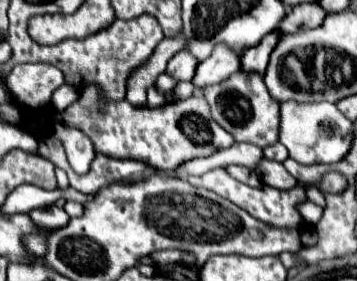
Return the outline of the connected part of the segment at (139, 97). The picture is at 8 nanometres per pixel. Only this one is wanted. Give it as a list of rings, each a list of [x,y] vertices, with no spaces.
[[[177,34],[175,38],[163,38],[159,46],[153,50],[153,54],[147,58],[147,62],[133,68],[129,76],[129,86],[127,86],[127,100],[133,106],[145,106],[147,88],[155,84],[157,76],[165,72],[167,60],[181,48],[185,48],[185,38],[181,38],[181,34]]]

